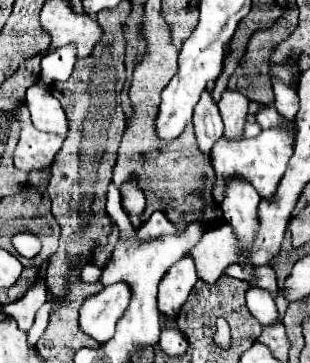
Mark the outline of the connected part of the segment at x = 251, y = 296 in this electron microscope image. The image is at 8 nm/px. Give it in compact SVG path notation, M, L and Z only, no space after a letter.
M250 286L250 290L246 292L246 302L248 302L248 308L250 308L252 316L262 326L268 326L270 322L274 322L278 318L278 310L276 310L274 298L272 298L270 292Z

